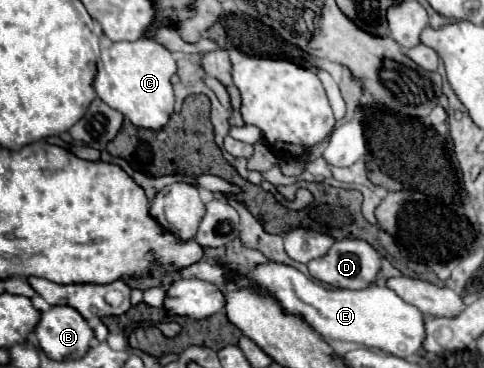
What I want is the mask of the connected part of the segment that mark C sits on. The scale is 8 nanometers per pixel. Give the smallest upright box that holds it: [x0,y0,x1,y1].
[93,38,177,130]

